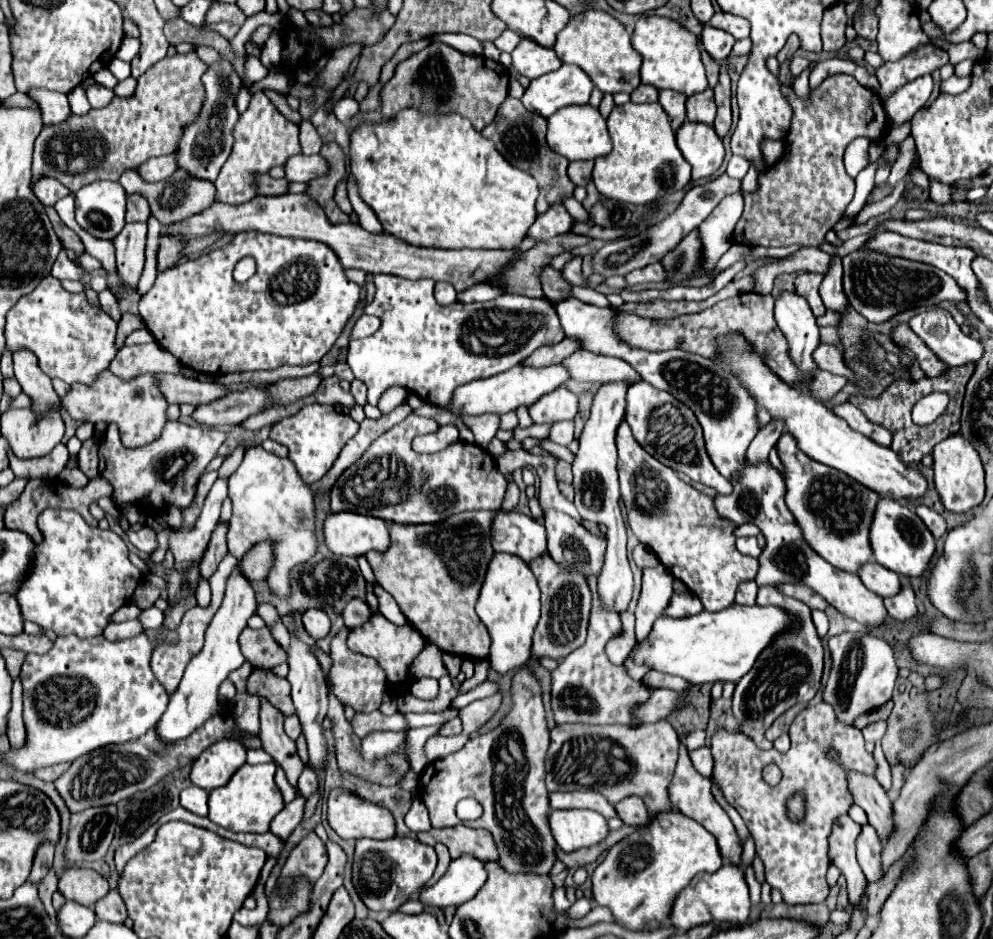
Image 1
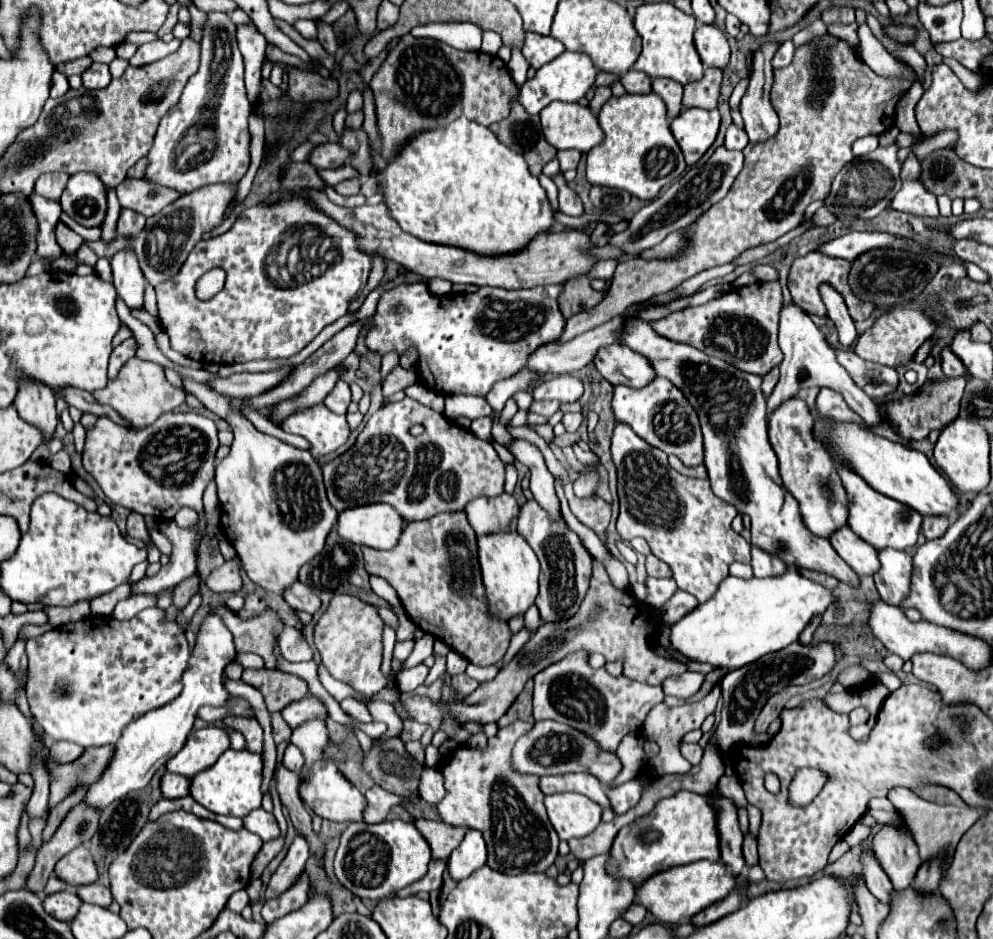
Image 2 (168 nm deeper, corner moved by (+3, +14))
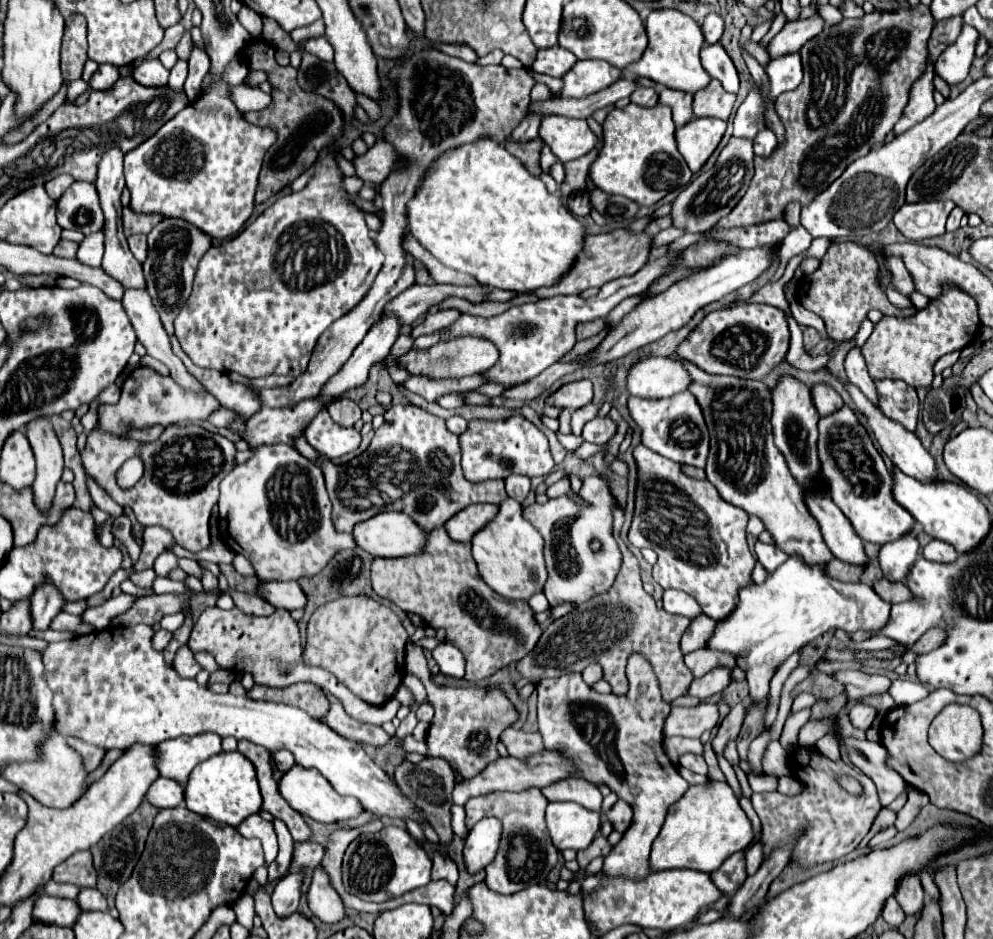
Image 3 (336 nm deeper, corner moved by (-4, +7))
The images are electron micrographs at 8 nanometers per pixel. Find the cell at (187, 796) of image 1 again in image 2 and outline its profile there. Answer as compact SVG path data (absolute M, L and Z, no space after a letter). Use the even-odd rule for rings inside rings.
M165 773L161 779L161 791L167 799L177 799L189 795L189 777L181 777L175 773Z

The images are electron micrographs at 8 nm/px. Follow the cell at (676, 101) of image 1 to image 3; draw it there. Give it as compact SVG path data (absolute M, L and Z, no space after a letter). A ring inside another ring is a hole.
M662 88L660 90L660 104L672 108L674 122L676 122L678 128L688 124L694 118L694 112L692 112L692 94L688 94L688 92Z

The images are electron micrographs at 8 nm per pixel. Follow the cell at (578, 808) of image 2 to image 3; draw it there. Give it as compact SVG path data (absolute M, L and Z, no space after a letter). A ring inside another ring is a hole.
M554 802L546 808L546 824L558 850L584 850L600 830L600 814L582 808L576 802Z

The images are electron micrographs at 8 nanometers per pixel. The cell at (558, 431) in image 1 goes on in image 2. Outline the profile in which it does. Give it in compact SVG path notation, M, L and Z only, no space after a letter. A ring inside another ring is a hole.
M565 413L563 419L561 419L561 423L565 425L567 431L577 431L579 425L581 425L581 421L583 421L581 413Z

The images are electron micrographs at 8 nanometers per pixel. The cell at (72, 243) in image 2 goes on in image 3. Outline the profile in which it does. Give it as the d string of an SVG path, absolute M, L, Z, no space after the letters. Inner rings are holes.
M60 240L60 244L54 248L54 256L60 256L60 258L74 258L74 256L76 256L76 250L78 250L78 244L76 244L76 242Z

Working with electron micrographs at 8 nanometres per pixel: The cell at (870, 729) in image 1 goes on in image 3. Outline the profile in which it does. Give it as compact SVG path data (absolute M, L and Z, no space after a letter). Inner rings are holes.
M860 702L860 704L852 706L852 710L850 710L850 722L858 730L868 730L872 726L874 718L876 718L876 708L870 704Z

